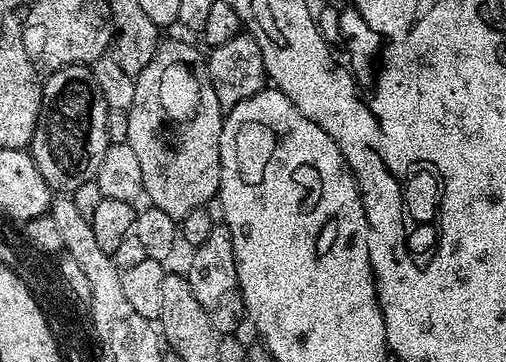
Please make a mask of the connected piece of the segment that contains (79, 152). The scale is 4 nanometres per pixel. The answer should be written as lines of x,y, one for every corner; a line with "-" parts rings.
67,65
54,71
44,81
40,114
30,152
38,171
42,171
42,179
46,179
57,194
70,195
82,187
82,183
95,181
102,155
106,155
108,146
108,111
106,99
102,99
102,91
98,91
98,83
89,66

